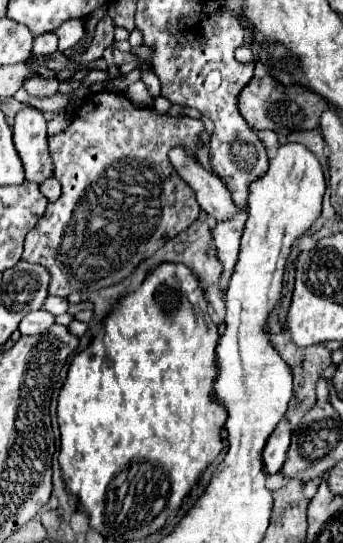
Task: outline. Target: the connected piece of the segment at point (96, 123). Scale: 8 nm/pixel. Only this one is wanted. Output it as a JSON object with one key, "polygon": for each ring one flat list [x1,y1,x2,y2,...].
{"polygon":[[102,91,102,93,92,93,86,97,86,105,80,107,78,117,62,131,50,137,50,155,54,159,54,169,56,169,56,179,62,185,62,195,58,201,48,203,46,213,42,215,42,219,36,223,36,227,26,235,24,241,24,253,22,259,28,263,38,263,42,267,46,267,46,271,50,273,50,285,48,285,48,293,50,295,58,295,58,297,68,297,72,291,98,291,104,287,110,287,118,281,122,281,126,275,130,275,134,271,134,267,144,261,146,257,150,257,152,253,156,253,160,247,164,247,166,241,174,239,178,233,182,233,184,229,188,229,200,215,200,207,198,201,194,199,194,193,190,191,190,187,186,187,186,183,182,183,174,171,174,167,168,161,168,151,172,147,184,147,190,155,194,155,196,141,198,141,198,133,204,129,202,121,198,119,190,119,190,117,168,117,168,115,160,115,154,113,148,107,134,107,124,95,120,93,112,93,112,91]]}

